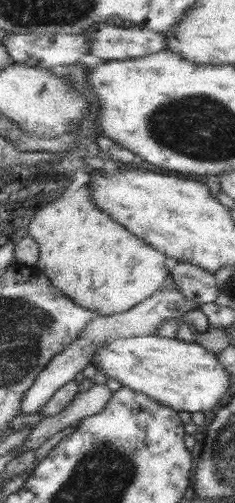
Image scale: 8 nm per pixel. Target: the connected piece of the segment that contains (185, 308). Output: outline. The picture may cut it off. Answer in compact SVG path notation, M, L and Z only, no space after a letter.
M161 287L150 298L144 300L136 307L123 313L114 315L102 315L101 318L93 320L87 330L82 334L81 338L70 343L66 350L56 355L48 364L45 370L42 370L40 376L34 381L32 388L26 392L26 396L22 399L22 412L24 414L40 413L42 408L52 400L52 396L56 394L66 383L72 382L82 370L86 370L92 362L92 358L96 356L96 352L100 348L104 348L108 342L120 340L120 338L130 338L133 336L152 336L158 334L158 328L164 320L174 318L179 320L183 314L200 308L198 302L188 300L182 291L176 288Z

